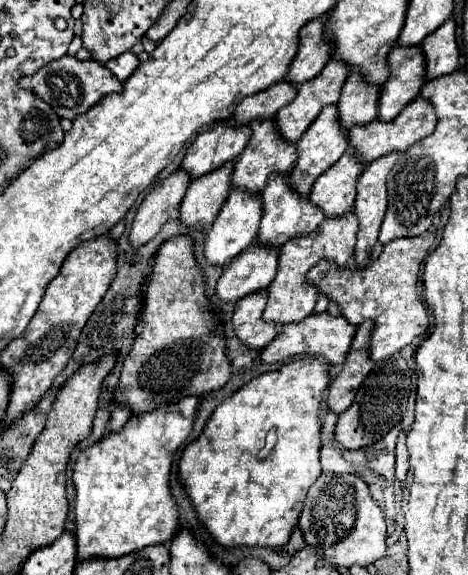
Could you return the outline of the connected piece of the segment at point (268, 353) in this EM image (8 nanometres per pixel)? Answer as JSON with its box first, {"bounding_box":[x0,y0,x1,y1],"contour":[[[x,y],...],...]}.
{"bounding_box":[262,313,356,365],"contour":[[[328,313],[310,315],[300,323],[282,325],[280,333],[274,337],[274,341],[262,349],[262,361],[264,363],[280,363],[288,357],[310,353],[312,357],[322,357],[330,365],[338,365],[338,363],[344,363],[344,357],[352,343],[354,331],[356,331],[356,327],[350,325],[344,317],[330,317]]]}

